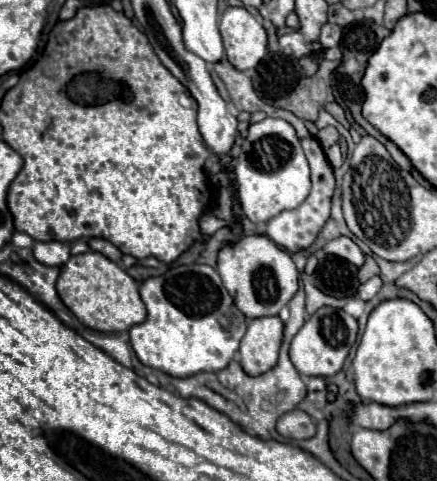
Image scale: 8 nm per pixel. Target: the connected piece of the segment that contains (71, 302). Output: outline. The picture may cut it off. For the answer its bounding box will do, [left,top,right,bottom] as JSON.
[58,250,146,332]

